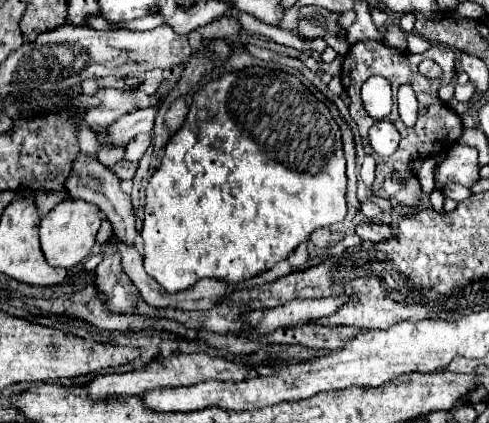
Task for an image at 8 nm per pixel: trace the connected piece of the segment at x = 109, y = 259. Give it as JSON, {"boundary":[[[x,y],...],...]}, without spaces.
{"boundary":[[[107,255],[95,269],[97,273],[97,289],[105,293],[107,307],[113,313],[127,313],[127,315],[147,315],[147,317],[163,317],[167,315],[163,309],[149,307],[131,279],[125,275],[121,267],[121,255]]]}

